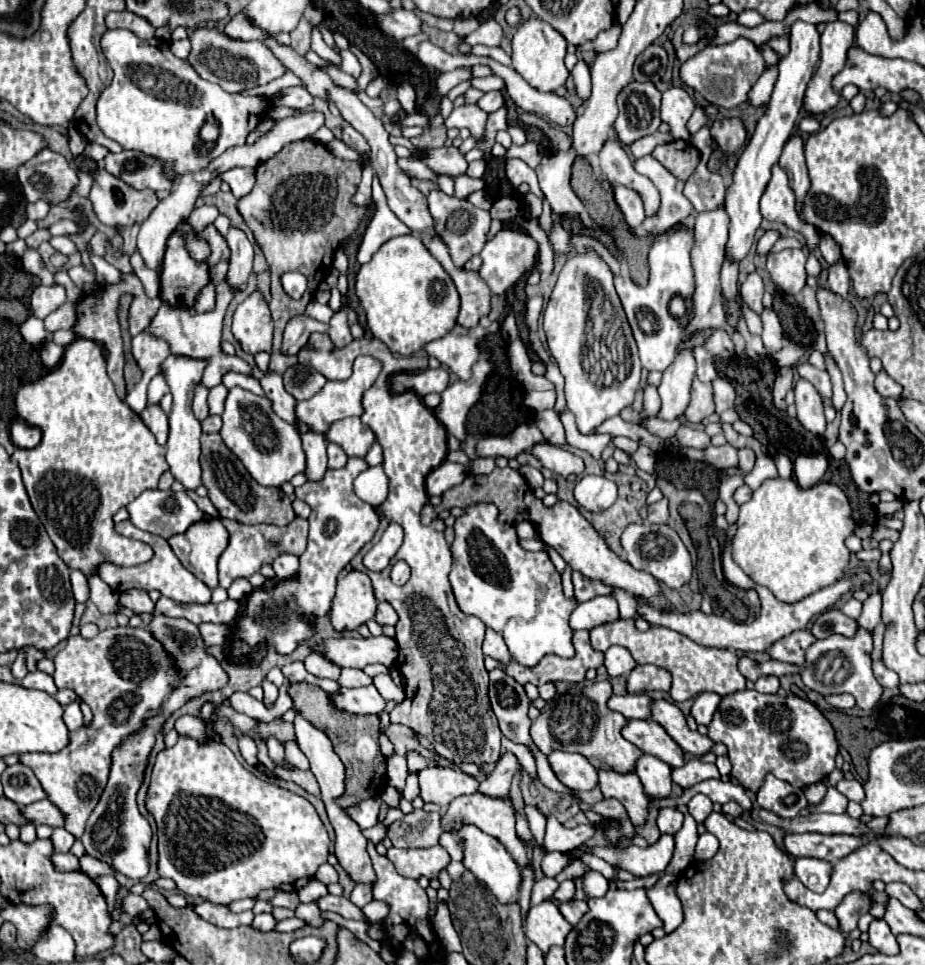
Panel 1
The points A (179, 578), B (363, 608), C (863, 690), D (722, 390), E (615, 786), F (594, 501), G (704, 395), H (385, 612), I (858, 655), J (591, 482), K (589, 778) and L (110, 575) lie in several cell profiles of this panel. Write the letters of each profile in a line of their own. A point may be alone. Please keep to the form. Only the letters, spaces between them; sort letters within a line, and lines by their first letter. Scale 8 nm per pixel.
A L
B
C I
D
E
F J
G
H
K

